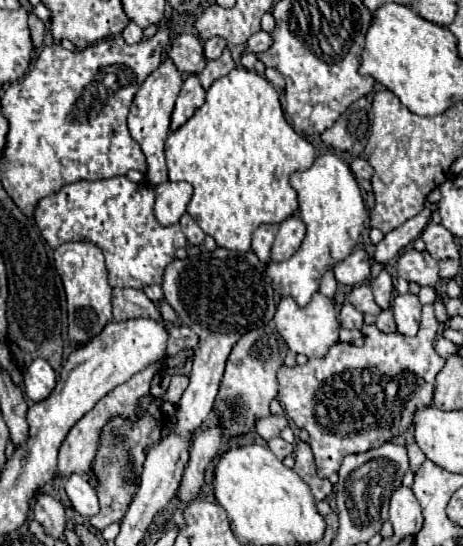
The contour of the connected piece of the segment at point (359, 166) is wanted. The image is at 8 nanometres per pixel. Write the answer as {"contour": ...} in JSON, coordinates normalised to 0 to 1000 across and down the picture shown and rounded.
{"contour":[[[784,288],[762,291],[758,313],[767,317],[771,328],[801,328],[801,321],[806,321],[806,306],[801,306],[801,302],[793,299],[793,291],[784,291]]]}

